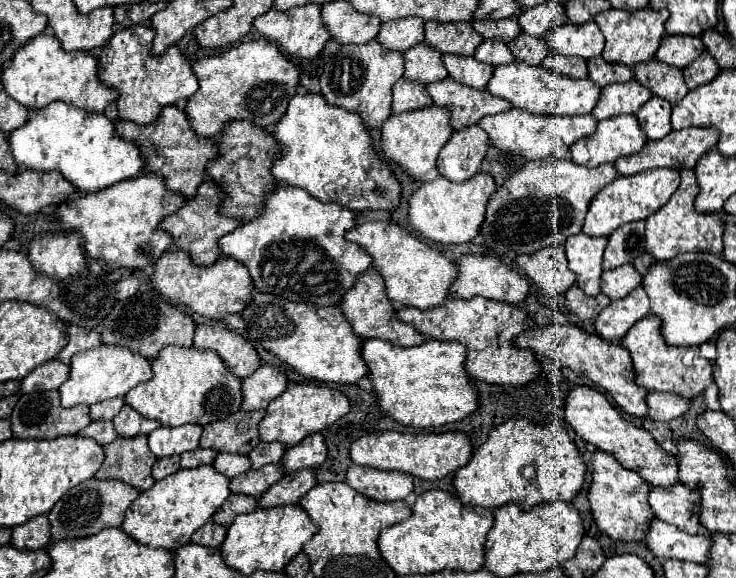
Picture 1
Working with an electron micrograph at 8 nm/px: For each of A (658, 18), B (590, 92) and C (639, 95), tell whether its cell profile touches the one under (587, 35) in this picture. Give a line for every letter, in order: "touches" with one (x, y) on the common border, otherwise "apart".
A: touches (603, 35)
B: apart
C: apart

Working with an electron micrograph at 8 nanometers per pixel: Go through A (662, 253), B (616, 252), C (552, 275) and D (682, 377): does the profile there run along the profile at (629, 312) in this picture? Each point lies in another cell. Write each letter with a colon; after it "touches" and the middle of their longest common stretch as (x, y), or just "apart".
A: apart
B: apart
C: apart
D: touches (632, 326)

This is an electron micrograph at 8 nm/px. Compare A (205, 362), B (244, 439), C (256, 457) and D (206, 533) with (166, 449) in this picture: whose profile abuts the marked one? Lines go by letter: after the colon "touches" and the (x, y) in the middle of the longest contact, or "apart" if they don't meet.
A: touches (182, 424)
B: touches (200, 436)
C: apart
D: apart

